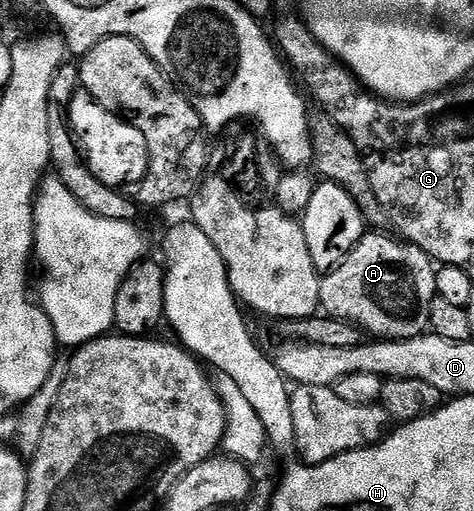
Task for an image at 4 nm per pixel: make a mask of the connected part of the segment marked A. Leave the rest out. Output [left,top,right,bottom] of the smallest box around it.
[319,232,437,340]

